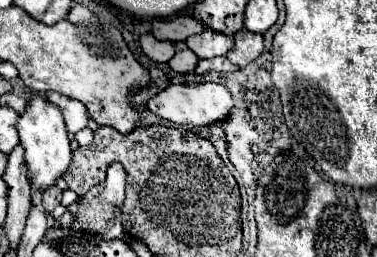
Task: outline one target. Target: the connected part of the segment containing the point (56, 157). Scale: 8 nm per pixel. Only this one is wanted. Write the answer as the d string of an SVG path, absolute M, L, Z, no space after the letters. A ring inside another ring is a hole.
M34 96L28 104L26 114L20 116L16 124L20 144L24 148L26 168L28 168L28 180L34 190L46 190L56 184L58 178L62 178L72 162L72 148L66 132L66 124L62 118L62 112L44 100L44 96Z

